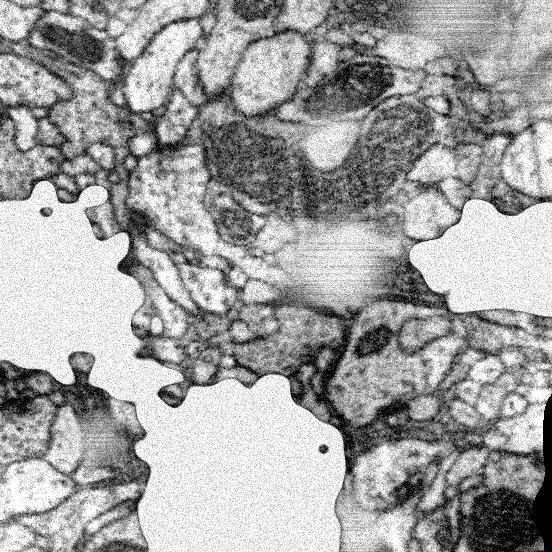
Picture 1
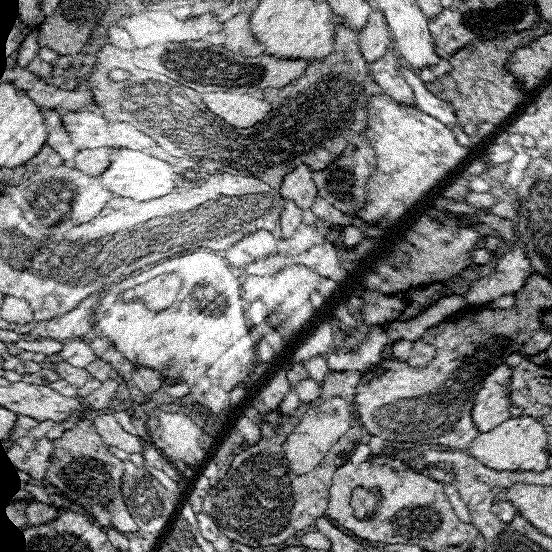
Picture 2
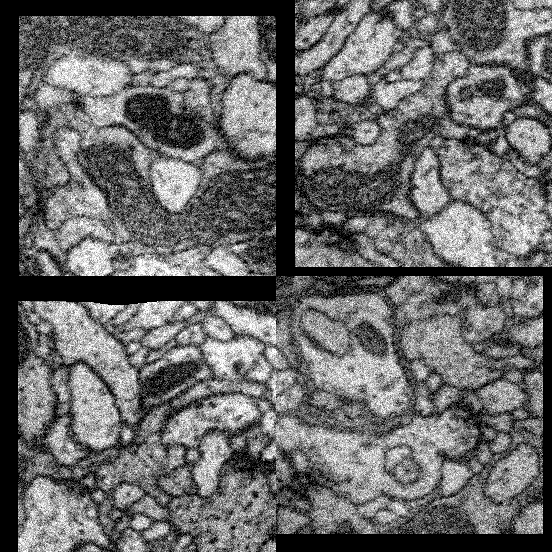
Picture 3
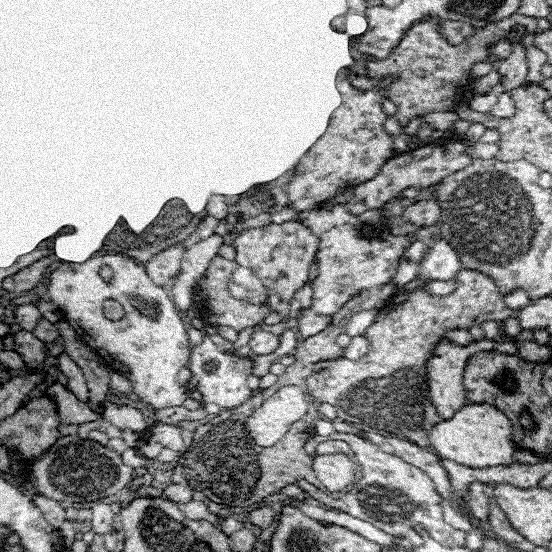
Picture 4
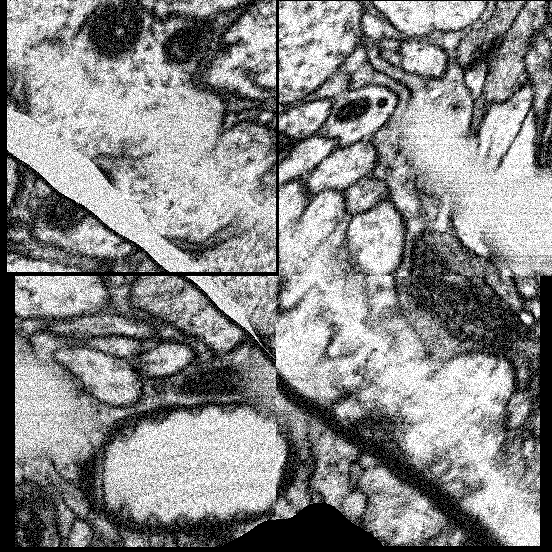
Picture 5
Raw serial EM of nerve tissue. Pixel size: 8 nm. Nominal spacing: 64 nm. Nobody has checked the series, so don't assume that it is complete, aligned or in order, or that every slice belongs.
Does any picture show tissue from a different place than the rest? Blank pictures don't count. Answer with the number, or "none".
5

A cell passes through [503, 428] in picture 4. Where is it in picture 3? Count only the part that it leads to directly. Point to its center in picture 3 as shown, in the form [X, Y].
[459, 233]

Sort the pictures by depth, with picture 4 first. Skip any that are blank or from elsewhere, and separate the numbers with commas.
4, 2, 1, 3

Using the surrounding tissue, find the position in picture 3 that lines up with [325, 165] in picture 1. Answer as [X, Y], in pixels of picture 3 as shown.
[175, 199]

